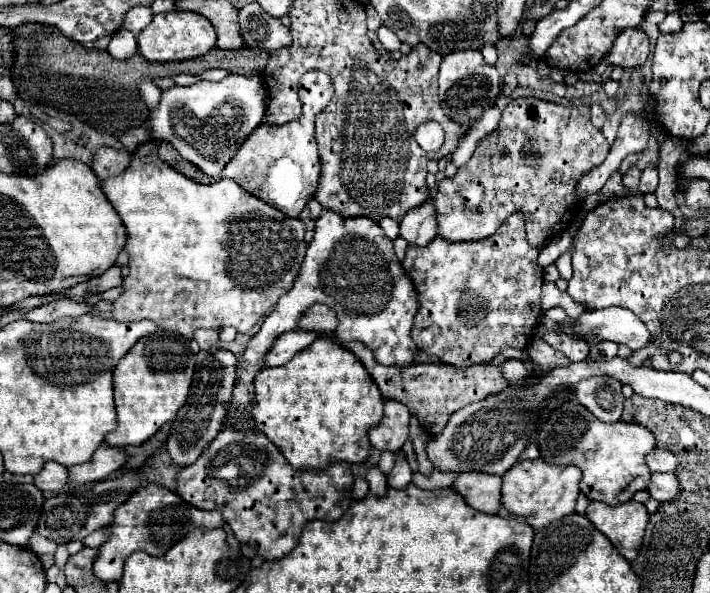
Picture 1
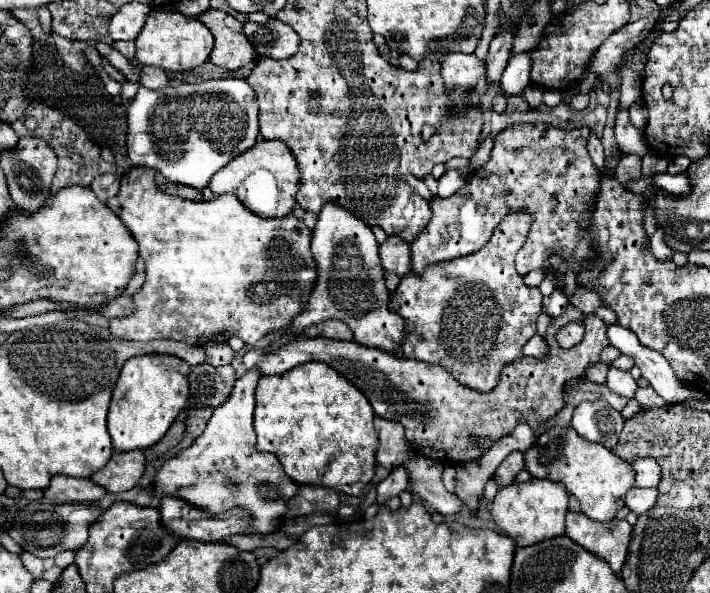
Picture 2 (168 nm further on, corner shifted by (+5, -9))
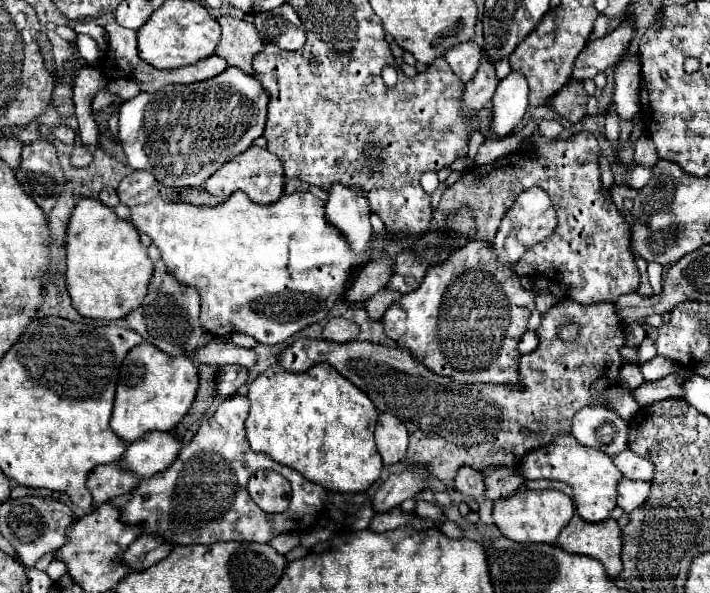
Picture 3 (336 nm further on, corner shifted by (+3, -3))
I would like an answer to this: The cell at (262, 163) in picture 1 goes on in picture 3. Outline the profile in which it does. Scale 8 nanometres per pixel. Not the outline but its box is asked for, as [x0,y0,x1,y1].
[204,145,284,205]

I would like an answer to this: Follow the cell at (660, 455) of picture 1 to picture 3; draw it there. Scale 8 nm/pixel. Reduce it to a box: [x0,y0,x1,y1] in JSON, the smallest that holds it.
[614,449,654,481]

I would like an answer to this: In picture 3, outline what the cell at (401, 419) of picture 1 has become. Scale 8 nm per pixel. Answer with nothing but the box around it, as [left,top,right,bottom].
[376,413,408,465]

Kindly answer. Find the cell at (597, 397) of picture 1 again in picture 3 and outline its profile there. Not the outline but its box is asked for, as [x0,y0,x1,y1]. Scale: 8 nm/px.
[572,405,628,455]

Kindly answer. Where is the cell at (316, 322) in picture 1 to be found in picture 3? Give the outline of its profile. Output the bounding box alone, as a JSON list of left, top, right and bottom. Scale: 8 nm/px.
[322,317,360,343]

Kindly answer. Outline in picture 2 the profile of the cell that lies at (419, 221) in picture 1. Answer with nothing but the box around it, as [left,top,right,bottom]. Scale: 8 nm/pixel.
[380,237,410,277]

